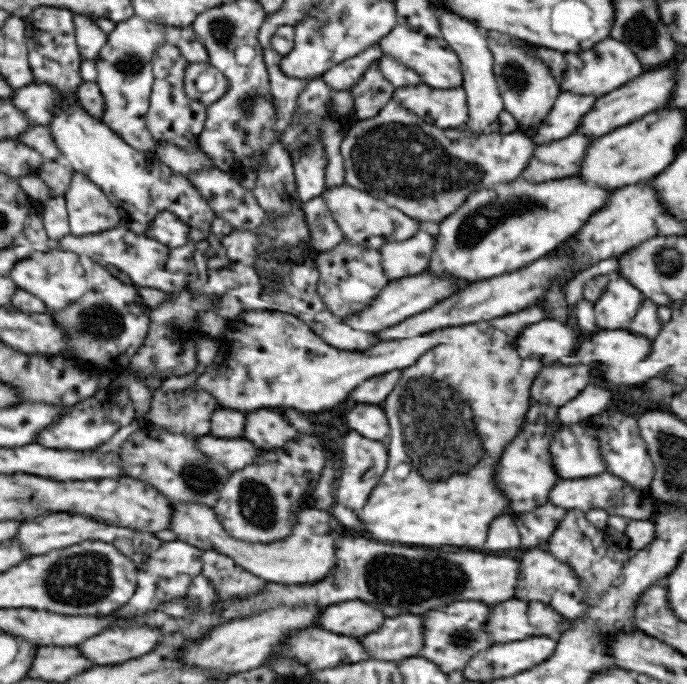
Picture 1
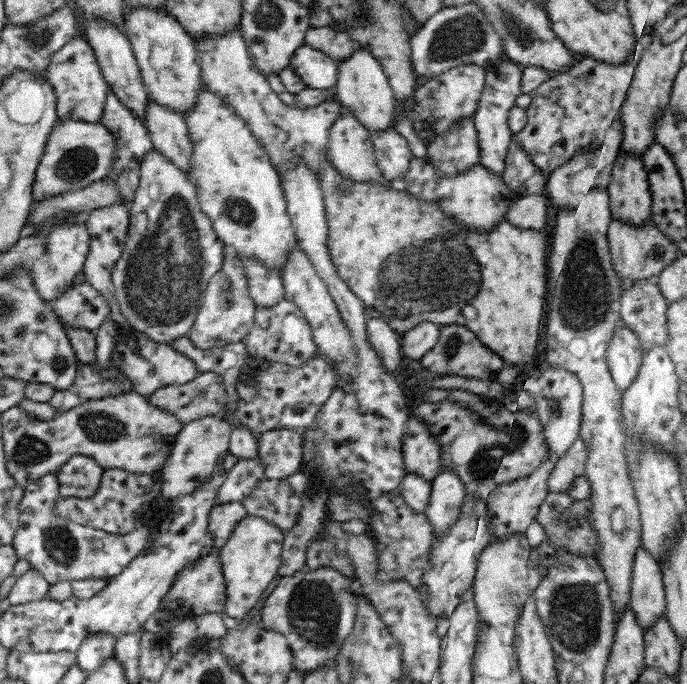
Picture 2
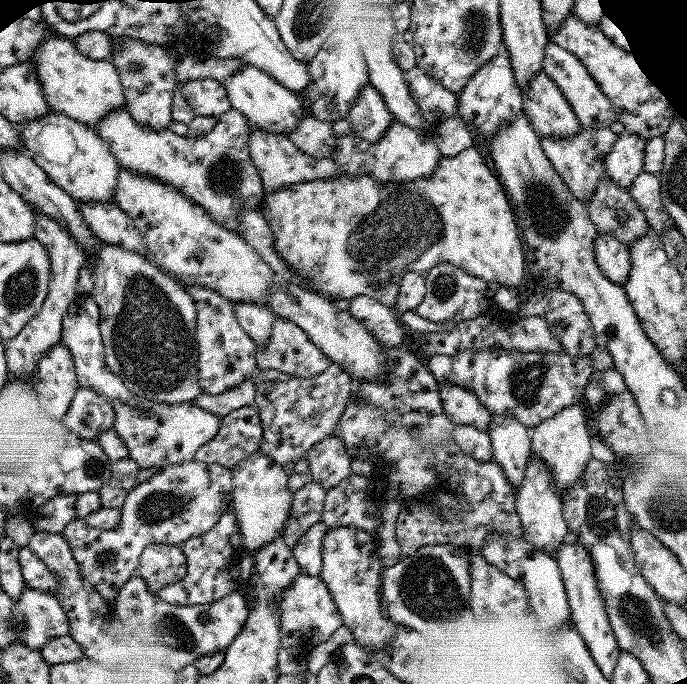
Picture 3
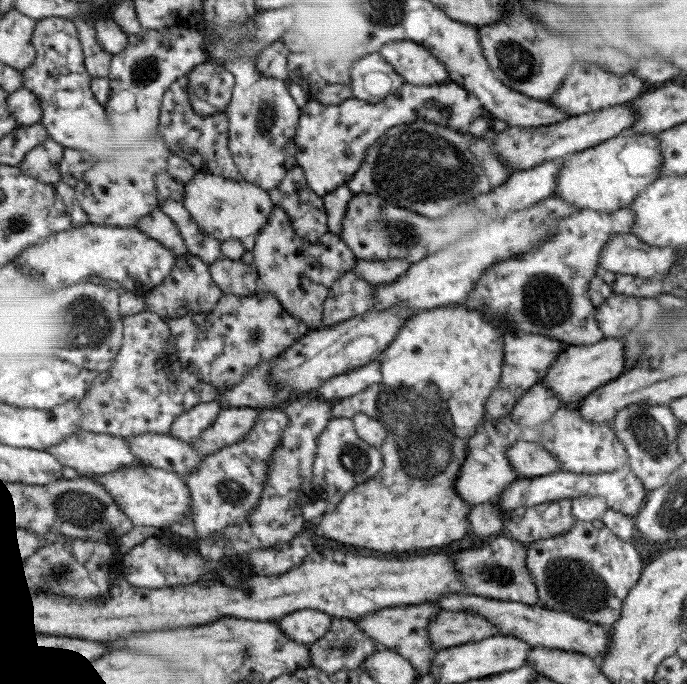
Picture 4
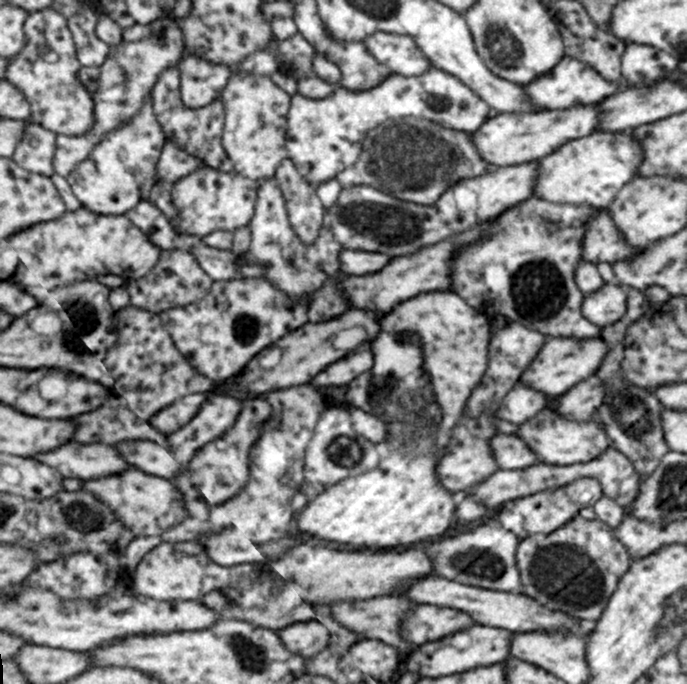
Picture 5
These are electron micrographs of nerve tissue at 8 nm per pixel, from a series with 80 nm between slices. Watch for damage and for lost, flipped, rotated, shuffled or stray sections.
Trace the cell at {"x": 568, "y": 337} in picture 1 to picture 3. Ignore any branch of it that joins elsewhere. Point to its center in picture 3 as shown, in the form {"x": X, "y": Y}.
{"x": 279, "y": 164}

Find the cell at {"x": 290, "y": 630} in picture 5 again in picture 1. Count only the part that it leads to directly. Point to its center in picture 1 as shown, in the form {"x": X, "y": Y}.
{"x": 347, "y": 619}

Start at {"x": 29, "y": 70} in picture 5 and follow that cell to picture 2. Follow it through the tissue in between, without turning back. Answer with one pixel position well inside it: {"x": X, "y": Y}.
{"x": 179, "y": 535}

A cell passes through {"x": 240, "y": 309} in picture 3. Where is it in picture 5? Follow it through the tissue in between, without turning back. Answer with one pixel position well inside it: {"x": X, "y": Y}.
{"x": 358, "y": 262}

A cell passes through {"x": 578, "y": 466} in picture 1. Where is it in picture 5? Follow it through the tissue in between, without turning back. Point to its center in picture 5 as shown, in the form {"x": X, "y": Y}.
{"x": 510, "y": 452}

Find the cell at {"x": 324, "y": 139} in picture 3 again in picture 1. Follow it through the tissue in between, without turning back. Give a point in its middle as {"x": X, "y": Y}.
{"x": 558, "y": 385}

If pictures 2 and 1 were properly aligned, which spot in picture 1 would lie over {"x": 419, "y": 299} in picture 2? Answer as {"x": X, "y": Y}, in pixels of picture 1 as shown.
{"x": 414, "y": 422}

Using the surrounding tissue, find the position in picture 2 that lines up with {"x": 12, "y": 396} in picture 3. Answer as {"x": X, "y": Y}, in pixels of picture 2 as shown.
{"x": 17, "y": 263}

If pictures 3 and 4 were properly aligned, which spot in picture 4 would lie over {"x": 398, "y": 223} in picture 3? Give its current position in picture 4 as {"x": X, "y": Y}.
{"x": 431, "y": 439}

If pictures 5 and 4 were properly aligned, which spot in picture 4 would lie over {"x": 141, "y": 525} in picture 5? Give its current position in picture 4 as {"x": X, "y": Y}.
{"x": 133, "y": 515}

